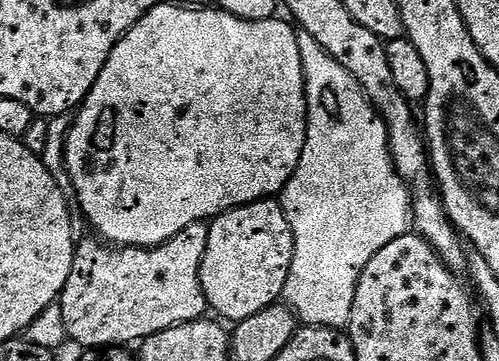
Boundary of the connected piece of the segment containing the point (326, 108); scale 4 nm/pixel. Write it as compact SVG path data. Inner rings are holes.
M300 34L298 46L302 50L304 92L308 95L308 137L296 172L278 197L290 222L296 247L282 300L296 313L301 325L344 330L348 327L354 290L366 262L370 262L382 246L394 242L394 238L409 235L413 227L412 193L392 163L388 126L364 93L364 87L352 76L342 74L339 62L326 54L314 38Z

